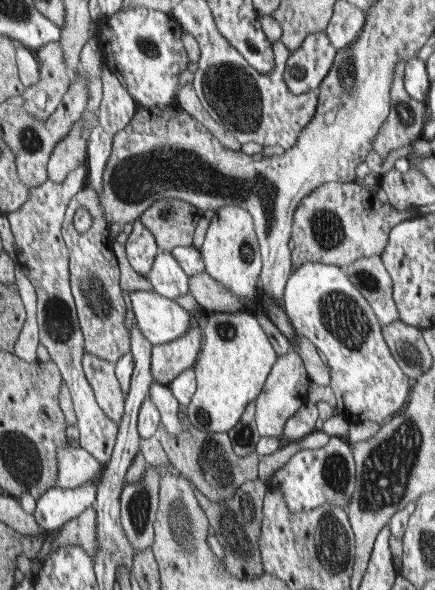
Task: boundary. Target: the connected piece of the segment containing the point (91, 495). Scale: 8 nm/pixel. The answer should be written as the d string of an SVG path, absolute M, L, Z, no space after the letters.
M84 483L82 486L65 489L49 488L36 503L32 516L49 533L61 529L66 522L91 508L95 501L97 484Z

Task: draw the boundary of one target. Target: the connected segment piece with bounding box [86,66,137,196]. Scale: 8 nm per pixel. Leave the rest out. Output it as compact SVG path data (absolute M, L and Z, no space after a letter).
M106 66L101 69L101 81L103 84L102 101L97 110L97 125L92 127L87 142L87 160L88 185L96 190L96 194L101 193L103 187L103 172L106 161L112 150L114 135L130 124L132 117L136 114L137 105L134 100L128 96L128 91L120 84L115 74Z

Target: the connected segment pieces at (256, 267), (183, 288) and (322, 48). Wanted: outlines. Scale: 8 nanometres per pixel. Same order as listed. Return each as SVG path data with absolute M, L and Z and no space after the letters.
M223 206L211 218L207 236L199 248L205 272L218 281L226 290L230 289L247 309L256 309L258 304L258 280L262 270L259 242L252 215L239 206Z
M170 251L157 253L146 279L157 294L168 299L176 299L189 292L189 276Z
M325 32L309 34L286 61L284 80L292 94L318 89L330 72L337 51Z

